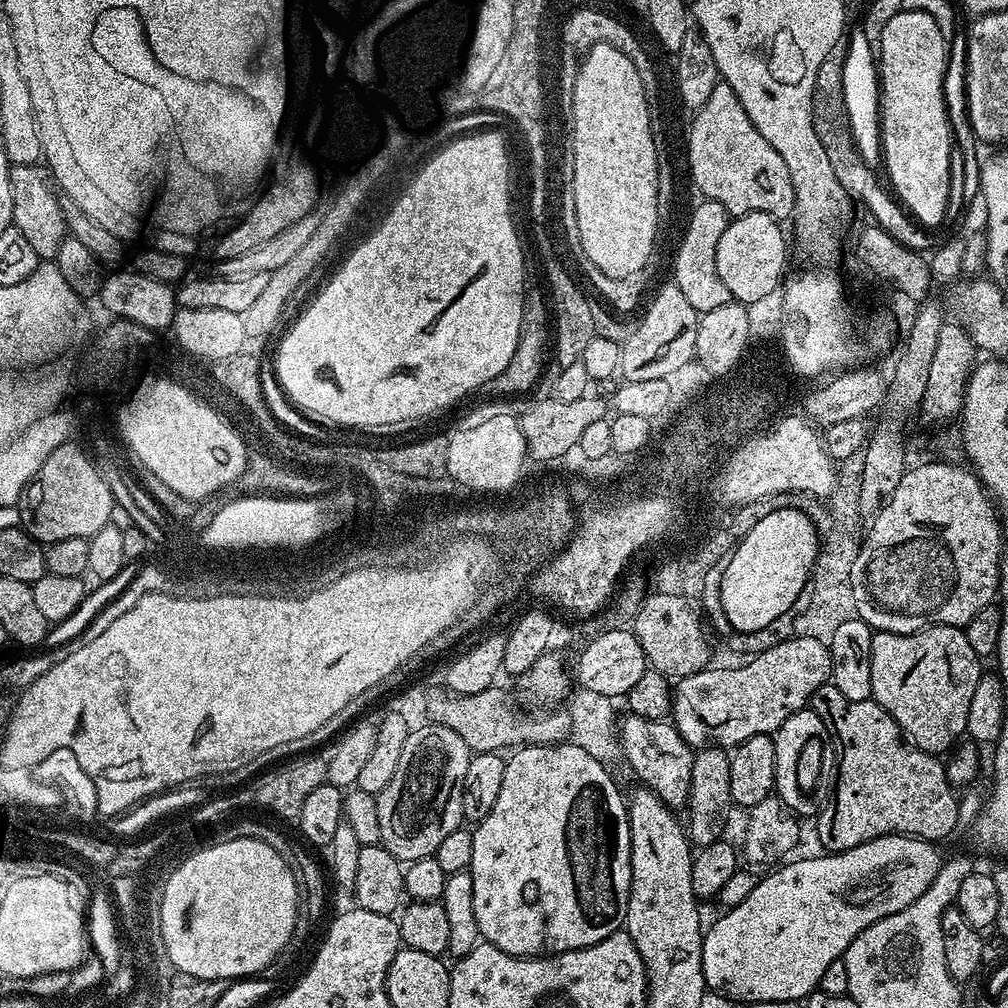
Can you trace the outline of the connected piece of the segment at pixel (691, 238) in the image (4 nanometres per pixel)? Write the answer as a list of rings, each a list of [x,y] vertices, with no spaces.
[[[701,199],[699,203],[700,205],[693,210],[692,217],[684,228],[684,237],[681,238],[680,245],[676,248],[670,280],[678,286],[678,290],[682,290],[686,302],[694,306],[696,313],[703,314],[710,310],[718,310],[718,306],[726,306],[732,300],[730,290],[726,290],[722,278],[718,278],[716,262],[718,242],[722,239],[722,234],[726,234],[730,217],[728,211],[718,202]]]

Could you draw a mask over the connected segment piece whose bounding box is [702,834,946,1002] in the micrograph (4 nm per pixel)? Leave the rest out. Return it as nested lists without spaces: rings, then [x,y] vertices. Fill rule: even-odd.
[[[893,834],[868,840],[866,843],[854,846],[845,852],[820,854],[824,856],[808,856],[805,860],[793,859],[788,862],[793,862],[793,864],[785,863],[783,866],[769,871],[772,873],[765,880],[764,877],[757,879],[754,890],[750,890],[750,894],[746,894],[746,898],[741,904],[727,909],[723,913],[725,916],[720,916],[712,925],[707,925],[702,942],[702,974],[704,975],[705,989],[709,993],[721,992],[722,995],[729,996],[732,1000],[753,1000],[753,1002],[762,1000],[766,1002],[774,1002],[775,1000],[803,1001],[819,989],[823,971],[830,966],[830,962],[843,957],[844,951],[850,946],[850,942],[854,942],[854,938],[858,938],[858,934],[862,934],[862,930],[874,926],[874,922],[878,922],[890,914],[898,914],[898,910],[906,910],[906,906],[910,906],[910,902],[914,902],[914,898],[922,898],[922,894],[926,894],[930,882],[934,882],[934,878],[940,873],[940,867],[946,862],[945,857],[940,857],[940,852],[936,848],[939,847],[931,840],[917,840],[914,836]]]

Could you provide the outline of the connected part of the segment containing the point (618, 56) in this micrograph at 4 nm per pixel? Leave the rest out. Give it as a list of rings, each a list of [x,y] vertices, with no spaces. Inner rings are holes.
[[[595,44],[583,53],[580,69],[576,72],[576,81],[572,84],[572,204],[577,220],[577,230],[580,235],[582,248],[587,258],[594,262],[594,266],[614,280],[627,280],[632,275],[649,267],[648,259],[652,256],[652,247],[656,244],[656,234],[659,229],[658,192],[659,192],[659,160],[656,157],[656,148],[651,124],[650,99],[643,89],[642,79],[634,62],[609,44]]]

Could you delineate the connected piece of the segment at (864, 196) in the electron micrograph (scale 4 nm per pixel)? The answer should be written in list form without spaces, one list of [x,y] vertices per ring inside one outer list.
[[[842,38],[838,42],[834,42],[834,46],[830,46],[826,58],[822,58],[822,66],[818,66],[818,74],[814,78],[814,94],[812,95],[814,134],[818,134],[818,142],[822,142],[822,150],[826,150],[826,158],[830,158],[830,167],[834,170],[834,178],[838,178],[838,182],[842,182],[848,195],[859,207],[861,204],[873,216],[871,219],[874,224],[884,230],[886,234],[890,234],[890,237],[896,239],[902,246],[923,253],[933,247],[934,241],[924,233],[927,231],[919,223],[910,219],[909,213],[897,203],[893,193],[885,187],[882,180],[882,185],[880,185],[879,178],[875,176],[877,173],[863,163],[852,143],[847,110],[844,108],[843,102],[842,66],[846,62],[847,50],[847,39]]]

